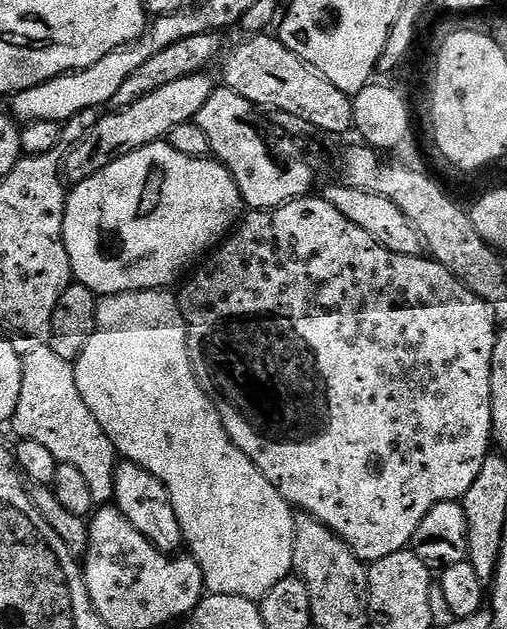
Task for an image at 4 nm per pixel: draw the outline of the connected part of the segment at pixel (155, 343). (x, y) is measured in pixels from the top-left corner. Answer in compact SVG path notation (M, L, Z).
M174 291L157 292L123 292L120 296L105 296L98 301L96 310L96 329L88 340L84 352L74 361L77 390L81 390L81 398L85 398L85 406L97 418L101 430L113 442L116 453L123 460L132 460L137 466L149 470L153 478L157 478L169 490L169 498L173 498L173 506L177 510L177 522L181 522L186 551L199 563L203 571L203 586L213 596L240 596L246 600L260 601L277 582L292 575L293 538L295 537L295 512L285 498L267 479L253 466L250 458L229 438L225 426L221 422L221 414L217 414L217 406L205 394L205 390L197 382L195 371L189 358L187 345L187 323L179 309L179 297Z

